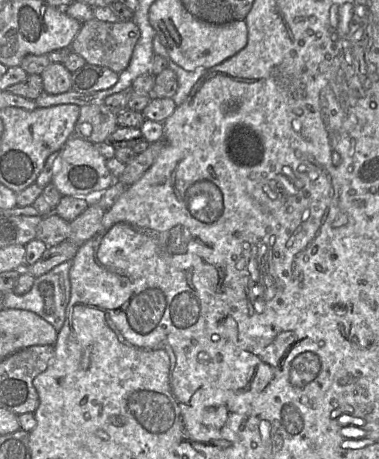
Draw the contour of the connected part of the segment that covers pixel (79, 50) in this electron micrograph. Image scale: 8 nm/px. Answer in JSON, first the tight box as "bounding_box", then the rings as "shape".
{"bounding_box":[70,18,140,74],"shape":[[[92,18],[82,23],[70,47],[88,64],[106,67],[119,74],[128,67],[139,38],[140,29],[133,20],[110,23]]]}

